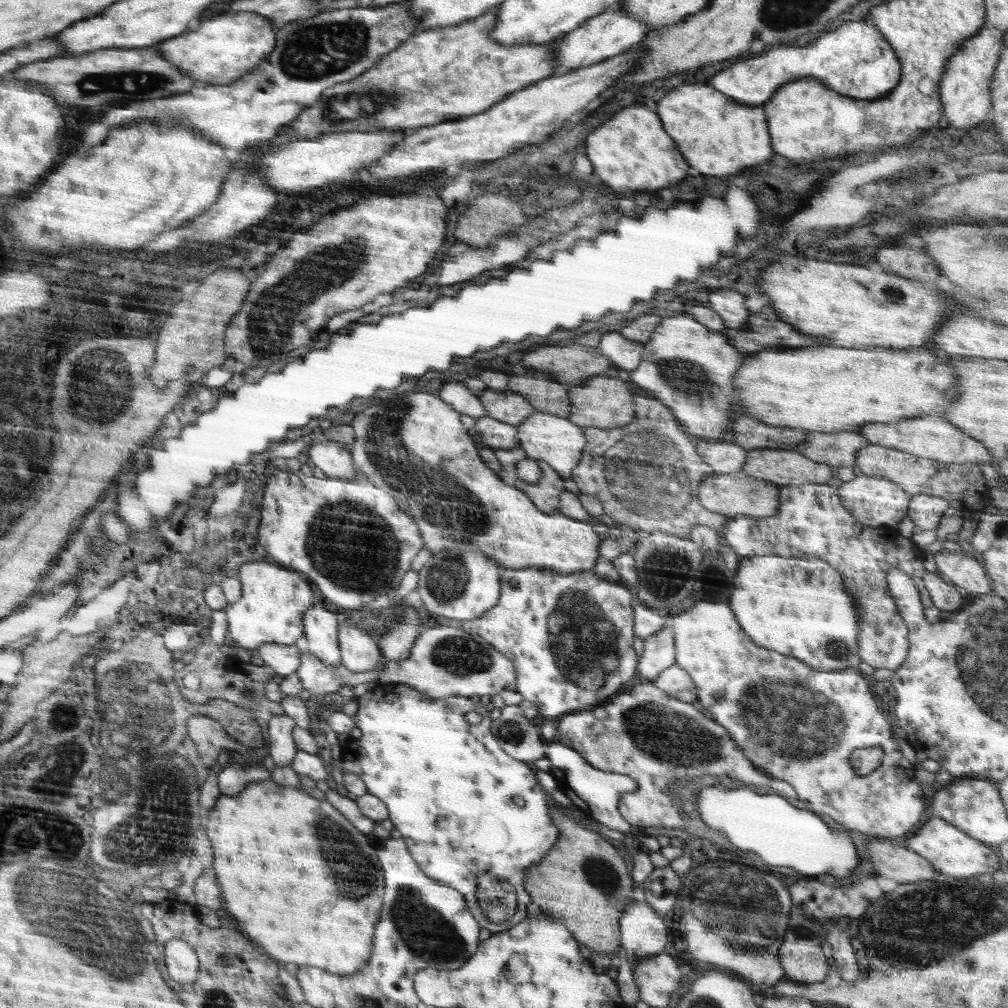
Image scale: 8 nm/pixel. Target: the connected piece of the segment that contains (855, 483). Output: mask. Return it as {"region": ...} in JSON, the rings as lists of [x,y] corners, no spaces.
{"region":[[[864,474],[861,476],[856,475],[854,479],[848,482],[836,483],[836,488],[842,506],[862,525],[871,528],[880,528],[882,526],[895,528],[902,518],[907,516],[911,495],[887,478]]]}

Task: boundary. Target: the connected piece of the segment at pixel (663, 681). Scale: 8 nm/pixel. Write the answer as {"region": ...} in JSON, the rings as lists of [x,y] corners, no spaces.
{"region":[[[670,666],[653,683],[660,690],[664,690],[668,696],[678,698],[682,702],[692,703],[694,700],[698,700],[694,681],[686,673],[686,670],[683,670],[680,666]]]}

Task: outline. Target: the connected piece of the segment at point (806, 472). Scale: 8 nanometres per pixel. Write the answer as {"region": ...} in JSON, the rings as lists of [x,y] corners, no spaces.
{"region":[[[752,449],[741,470],[780,488],[835,483],[835,468],[828,463],[815,463],[799,450]]]}

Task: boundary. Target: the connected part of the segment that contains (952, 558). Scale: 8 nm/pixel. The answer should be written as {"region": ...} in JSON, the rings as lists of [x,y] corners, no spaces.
{"region":[[[941,550],[934,555],[937,574],[946,576],[955,586],[966,589],[972,594],[988,595],[991,593],[991,582],[980,560],[960,551]]]}

